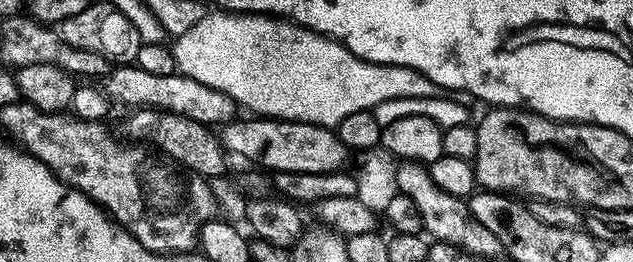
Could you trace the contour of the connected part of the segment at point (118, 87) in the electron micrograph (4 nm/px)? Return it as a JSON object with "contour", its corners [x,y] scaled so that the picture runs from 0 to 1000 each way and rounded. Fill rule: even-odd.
{"contour":[[[190,252],[167,298],[167,363],[172,385],[210,397],[210,416],[243,412],[254,427],[273,427],[300,450],[314,473],[352,481],[367,469],[376,443],[376,401],[354,351],[338,344],[319,313],[306,313],[299,290],[250,290],[231,282],[213,252]]]}

